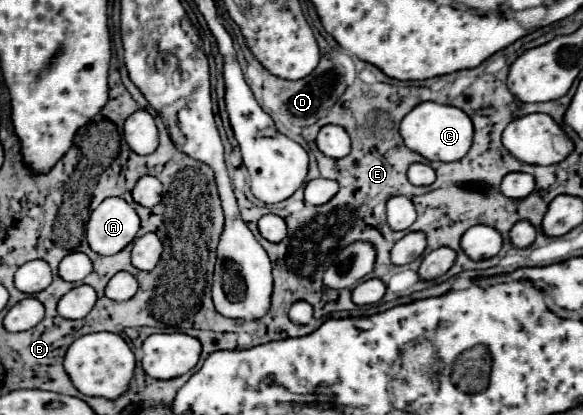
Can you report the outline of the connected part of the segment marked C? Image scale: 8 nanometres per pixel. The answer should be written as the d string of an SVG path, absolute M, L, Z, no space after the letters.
M424 101L416 105L400 123L400 135L408 149L420 153L430 161L458 161L472 147L472 121L470 117L452 105L440 105L434 101Z

